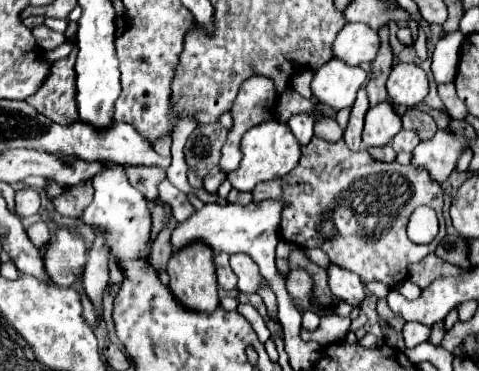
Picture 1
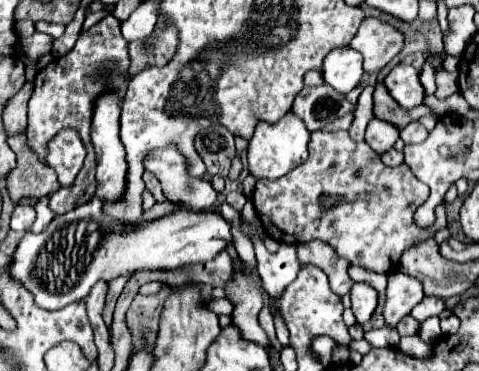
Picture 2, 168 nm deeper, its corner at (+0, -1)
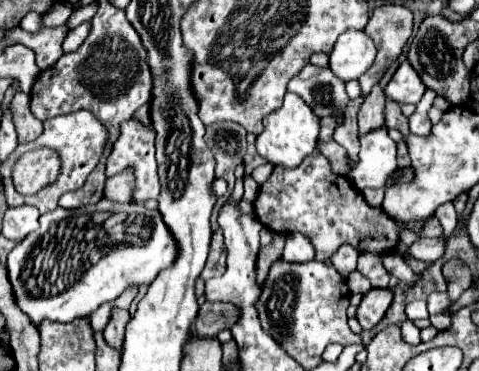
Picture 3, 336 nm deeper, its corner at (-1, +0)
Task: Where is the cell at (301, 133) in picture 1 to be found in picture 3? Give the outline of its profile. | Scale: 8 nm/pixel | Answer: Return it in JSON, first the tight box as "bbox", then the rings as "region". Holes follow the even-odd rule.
{"bbox":[289,65,363,129],"region":[[[307,65],[293,81],[289,81],[289,91],[297,93],[317,117],[329,117],[335,111],[345,115],[347,129],[357,129],[357,113],[363,103],[363,97],[349,99],[345,83],[337,79],[327,67]]]}

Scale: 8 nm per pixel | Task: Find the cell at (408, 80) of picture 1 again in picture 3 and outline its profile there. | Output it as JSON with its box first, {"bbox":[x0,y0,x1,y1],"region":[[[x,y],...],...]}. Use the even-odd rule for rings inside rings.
{"bbox":[385,61,425,105],"region":[[[403,61],[399,65],[399,69],[395,71],[395,75],[391,77],[391,81],[385,87],[385,95],[397,103],[413,103],[417,105],[419,99],[425,93],[425,85],[419,79],[419,75],[415,73],[415,69],[411,67],[409,61]]]}

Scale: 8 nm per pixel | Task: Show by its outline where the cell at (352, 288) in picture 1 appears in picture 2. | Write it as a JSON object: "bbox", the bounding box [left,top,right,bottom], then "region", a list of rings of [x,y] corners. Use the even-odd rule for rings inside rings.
{"bbox":[350,282,378,324],"region":[[[356,282],[350,290],[350,296],[352,296],[352,312],[356,316],[356,322],[358,324],[368,322],[378,306],[378,292],[364,282]]]}

